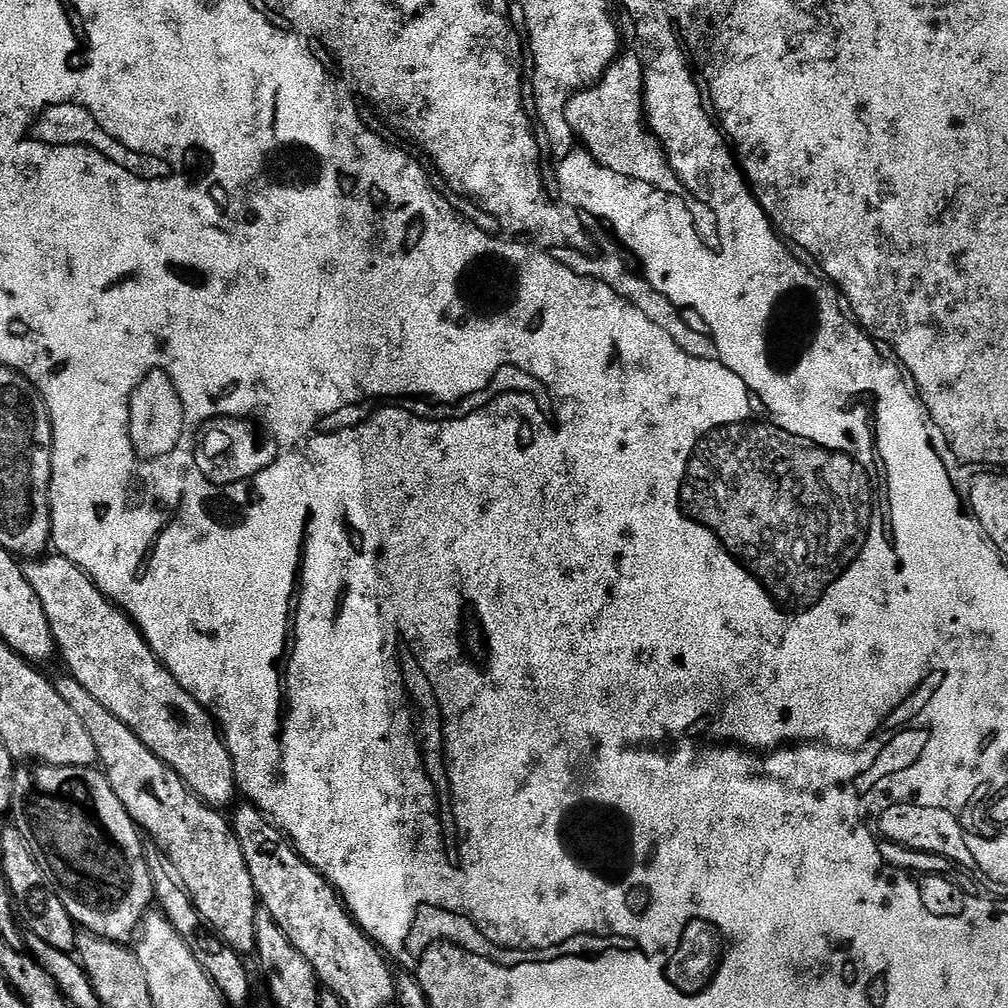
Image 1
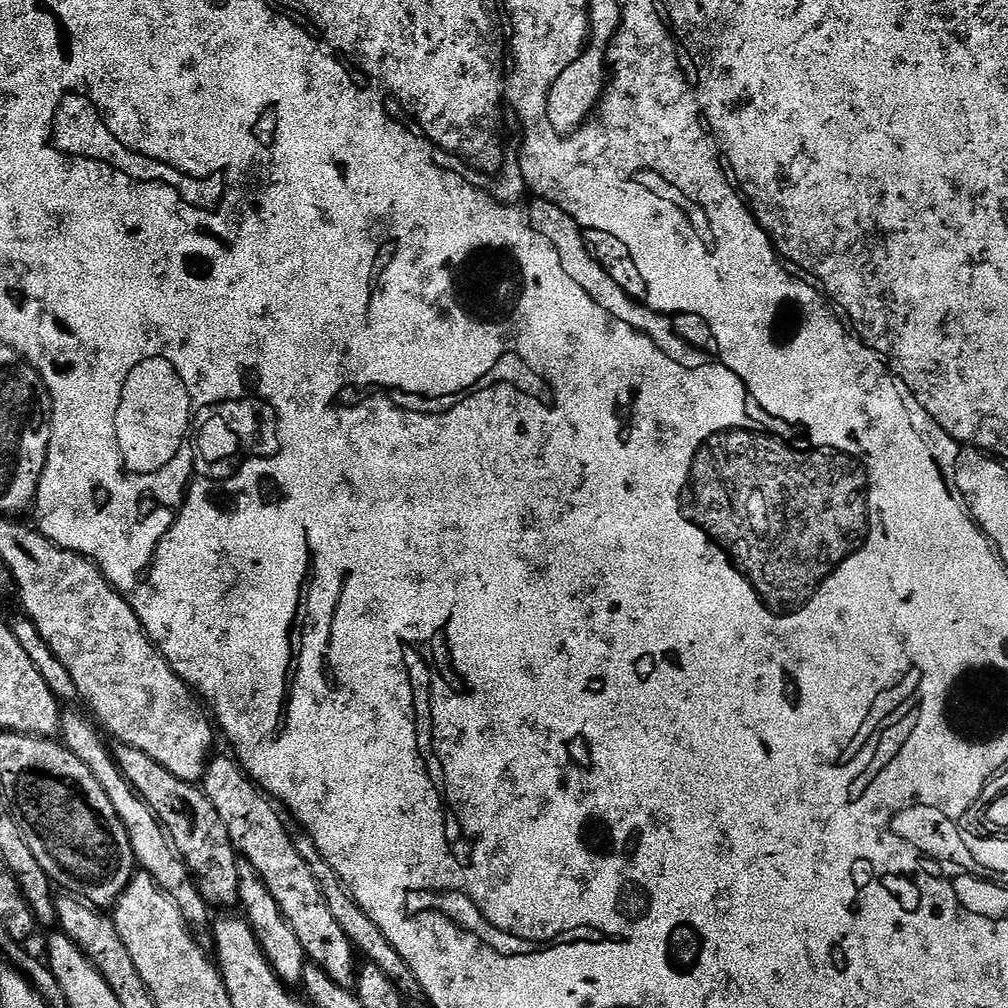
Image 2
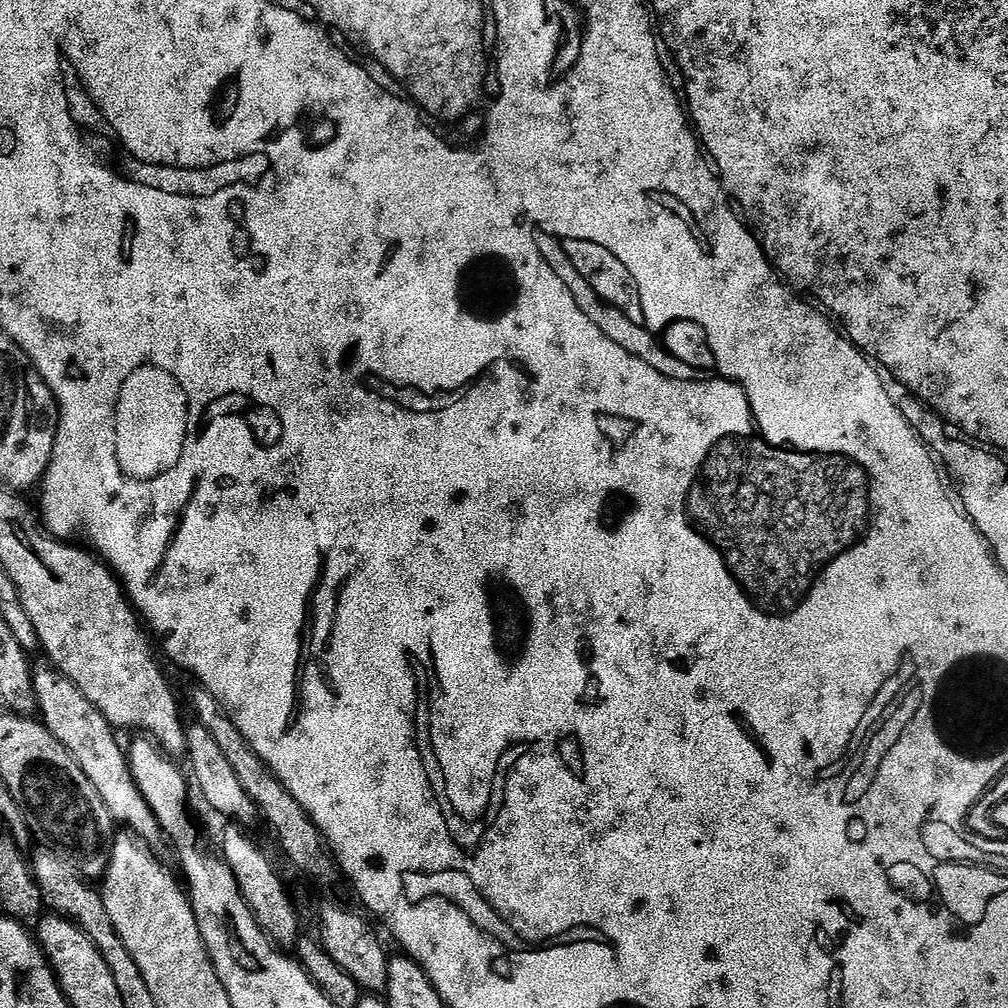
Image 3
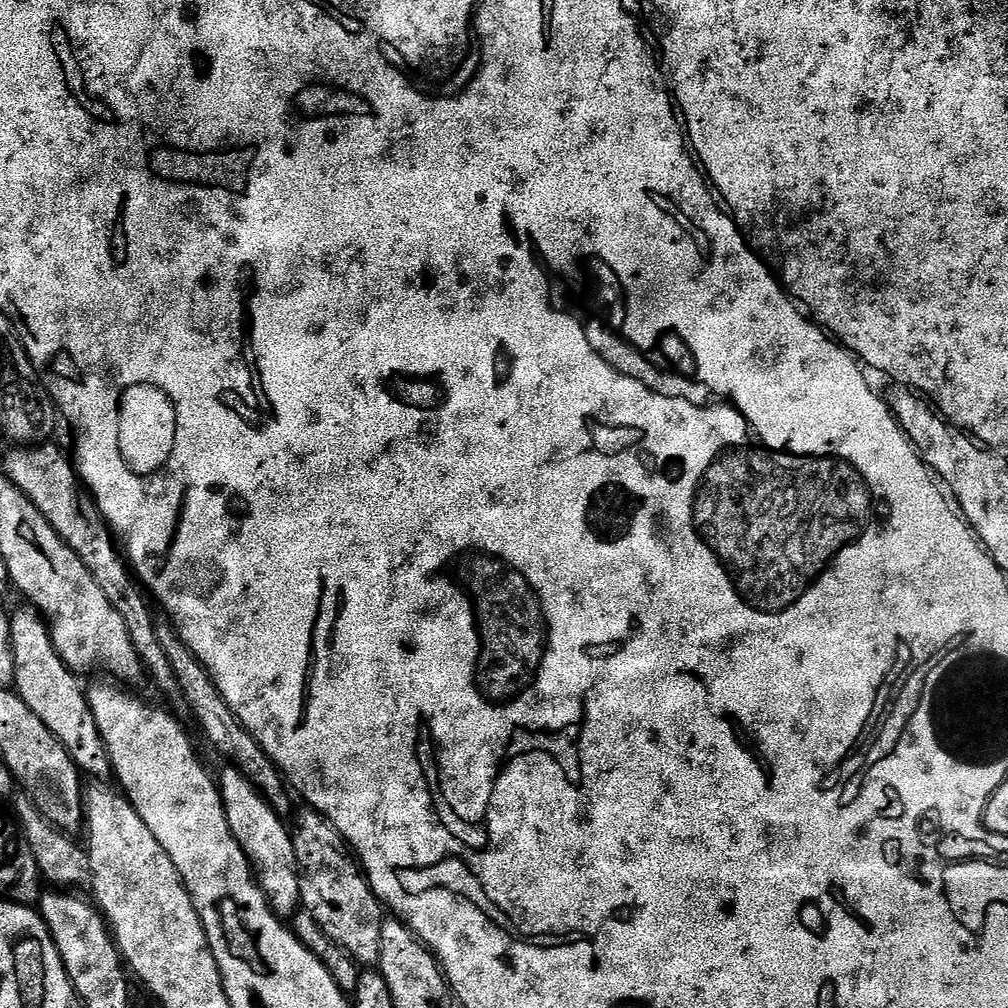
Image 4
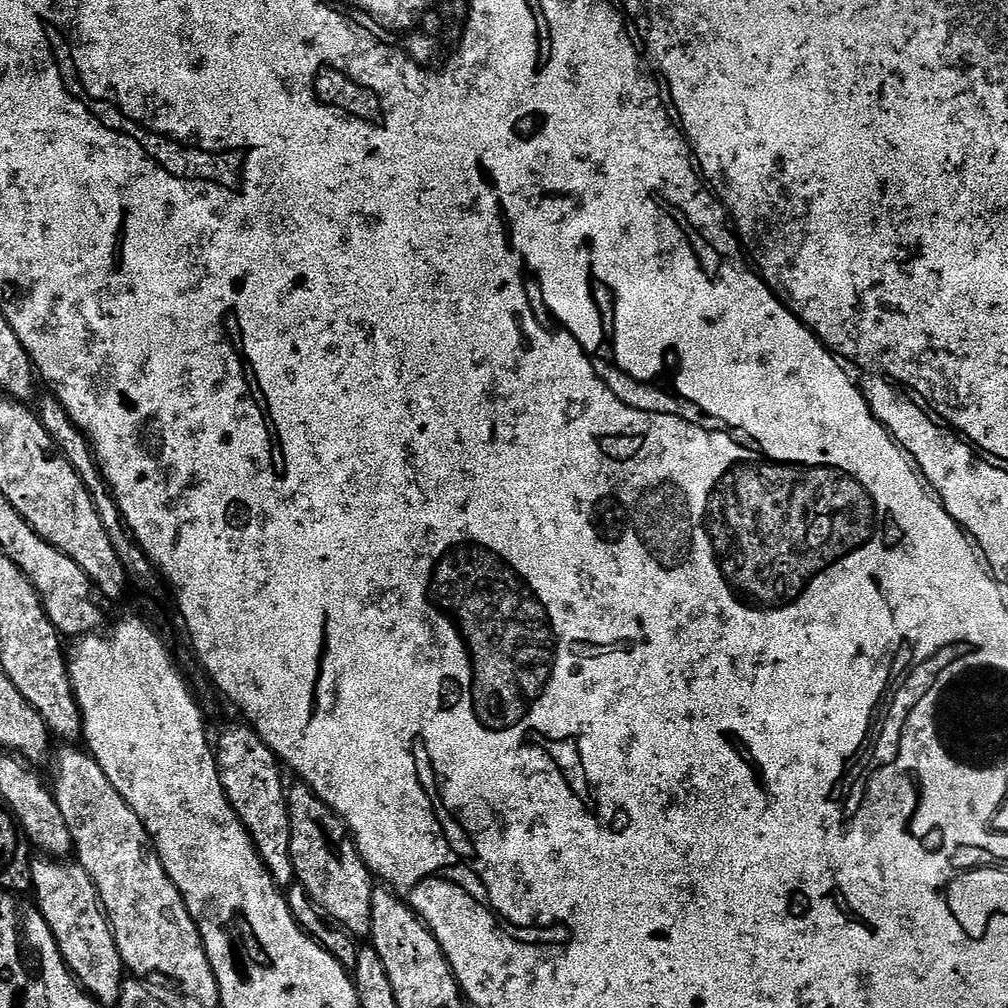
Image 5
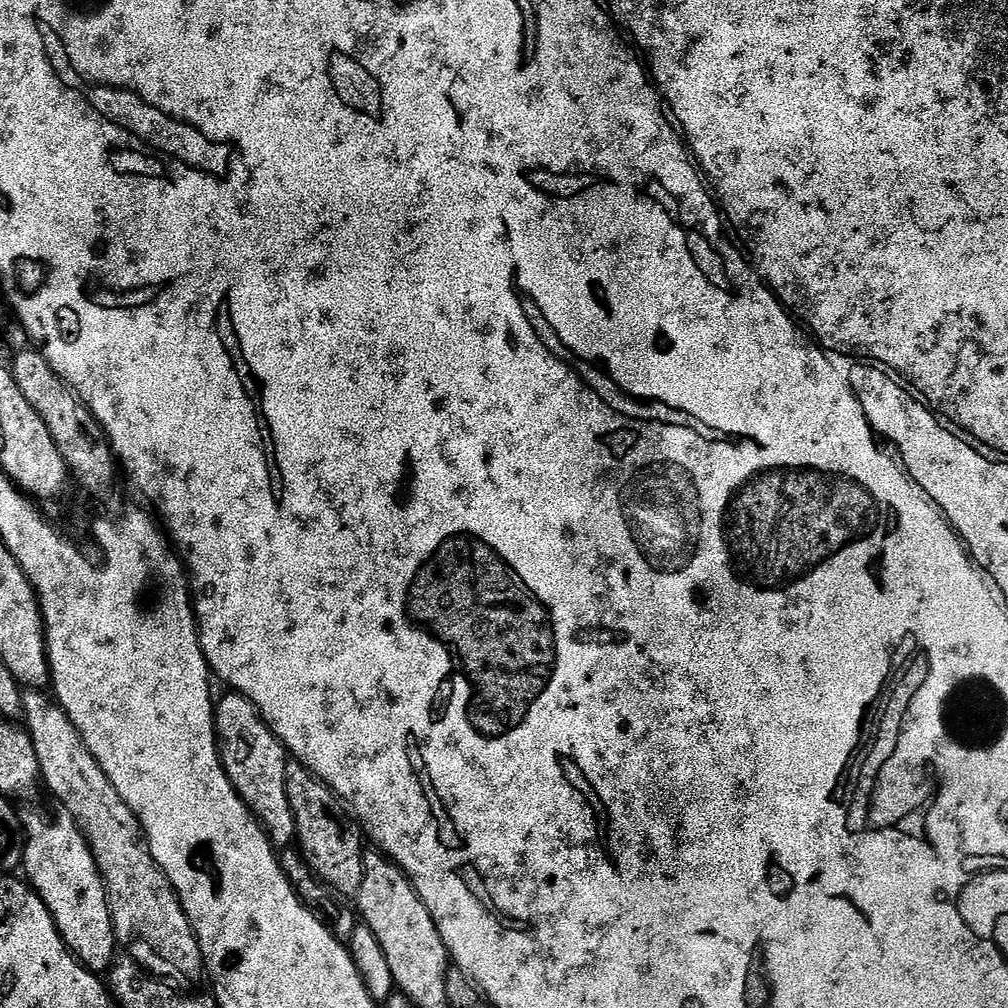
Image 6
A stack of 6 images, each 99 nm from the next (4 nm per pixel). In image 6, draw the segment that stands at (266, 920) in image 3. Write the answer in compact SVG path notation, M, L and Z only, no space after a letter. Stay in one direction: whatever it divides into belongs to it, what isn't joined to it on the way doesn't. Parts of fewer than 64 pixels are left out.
M225 691L225 696L219 697L216 704L216 738L220 746L220 761L224 763L226 774L234 786L234 790L246 802L246 806L256 815L261 826L268 831L277 849L283 850L296 840L296 823L294 810L290 810L290 798L286 792L286 770L290 757L284 743L270 730L270 726L262 718L260 711L250 702L250 698L241 692Z

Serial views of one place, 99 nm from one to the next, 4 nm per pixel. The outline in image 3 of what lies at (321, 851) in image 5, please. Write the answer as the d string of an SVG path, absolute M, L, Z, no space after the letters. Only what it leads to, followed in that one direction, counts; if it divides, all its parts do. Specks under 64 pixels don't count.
M336 898L328 899L332 900L324 900L320 904L320 932L318 931L318 939L324 945L326 954L330 954L330 958L334 958L334 962L338 962L338 966L342 966L342 970L346 970L346 974L358 982L361 993L387 993L390 952L380 945L375 930L354 909L339 904Z

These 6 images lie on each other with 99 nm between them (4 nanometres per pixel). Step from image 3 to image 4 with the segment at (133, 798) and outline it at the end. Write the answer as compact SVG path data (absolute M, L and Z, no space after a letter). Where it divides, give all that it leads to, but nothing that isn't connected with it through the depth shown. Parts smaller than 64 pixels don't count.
M31 606L23 607L17 612L13 611L8 622L14 656L14 691L22 698L22 702L26 702L26 706L30 706L30 710L34 710L34 714L38 714L38 718L42 718L42 723L51 730L54 738L62 742L66 754L70 754L70 758L85 777L93 776L91 779L96 782L107 781L107 776L109 779L113 775L112 763L104 748L102 734L98 734L98 722L94 722L85 685L80 685L81 677L62 662L44 617Z

